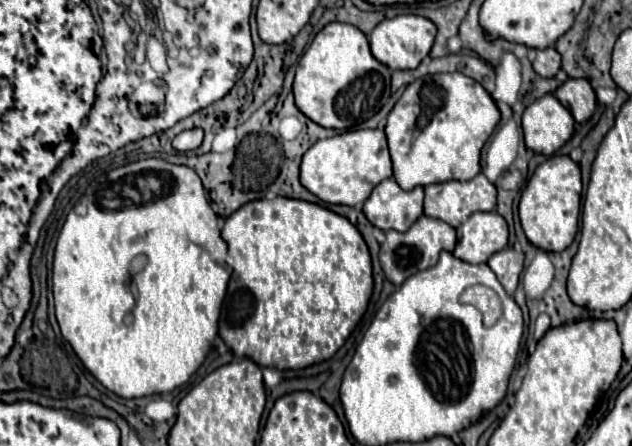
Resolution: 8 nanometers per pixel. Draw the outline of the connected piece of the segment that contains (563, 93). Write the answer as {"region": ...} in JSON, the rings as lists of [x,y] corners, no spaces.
{"region":[[[567,79],[555,91],[555,97],[559,99],[559,103],[563,107],[567,107],[571,111],[571,115],[577,123],[587,121],[597,107],[595,91],[587,79]]]}

